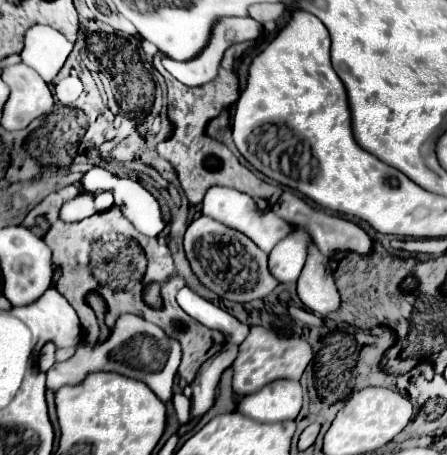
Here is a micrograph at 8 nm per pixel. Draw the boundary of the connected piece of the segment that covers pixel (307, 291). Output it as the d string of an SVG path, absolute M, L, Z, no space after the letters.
M311 243L302 274L298 278L298 296L314 312L328 316L340 308L340 292L334 284L329 259Z

